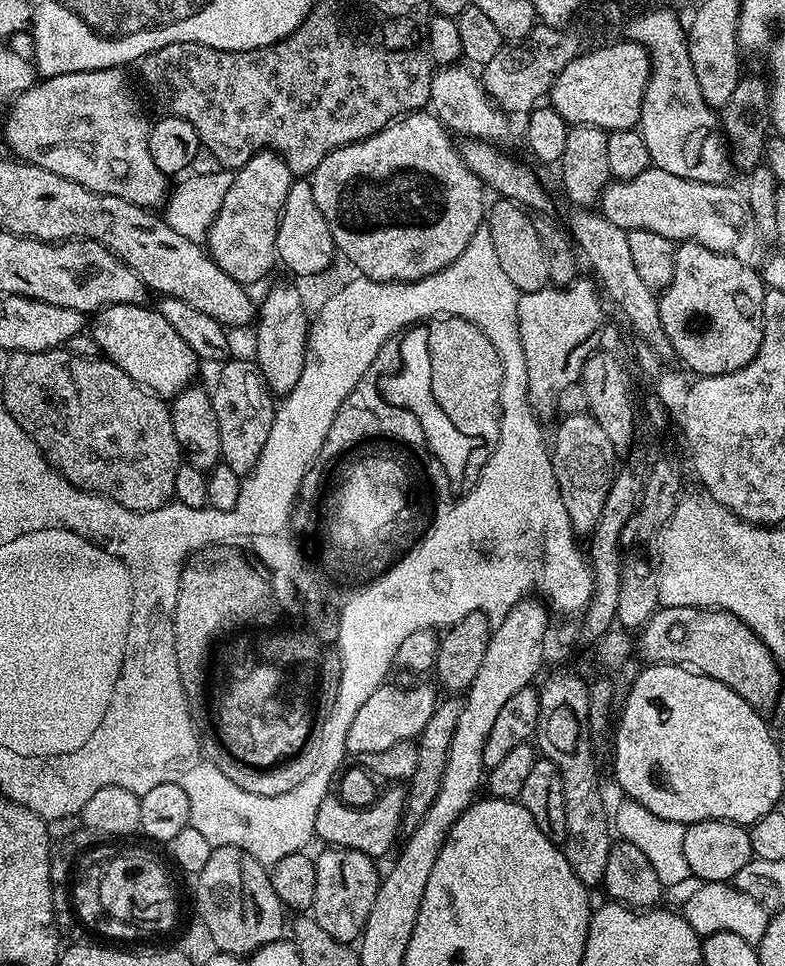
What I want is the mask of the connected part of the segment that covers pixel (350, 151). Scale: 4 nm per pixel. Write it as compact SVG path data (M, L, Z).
M417 110L393 120L370 138L326 154L312 171L314 202L318 202L318 210L322 210L326 226L330 226L339 255L345 256L361 277L393 282L425 280L456 263L462 250L470 246L470 238L485 223L486 185L466 166L451 138L449 129L435 114Z

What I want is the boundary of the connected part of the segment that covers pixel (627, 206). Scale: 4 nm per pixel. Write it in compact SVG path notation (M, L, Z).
M655 166L646 169L638 178L629 180L612 180L598 201L598 211L614 226L631 230L641 228L654 234L662 234L662 238L670 238L674 242L691 242L701 244L715 252L738 258L738 262L749 266L759 265L762 241L755 228L754 217L748 205L748 197L743 191L732 188L731 183L707 184L694 182L690 178L678 178L678 174L670 174Z

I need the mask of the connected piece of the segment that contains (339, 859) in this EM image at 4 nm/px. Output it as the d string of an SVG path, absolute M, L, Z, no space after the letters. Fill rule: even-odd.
M349 848L323 849L325 852L315 853L316 885L314 886L314 902L310 914L330 934L330 938L341 944L351 945L359 941L364 934L366 918L370 918L370 906L374 906L374 898L380 889L381 869L376 869L377 861L371 856Z

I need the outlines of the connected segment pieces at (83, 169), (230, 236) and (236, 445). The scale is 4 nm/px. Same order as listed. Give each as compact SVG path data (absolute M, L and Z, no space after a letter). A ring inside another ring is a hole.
M103 68L41 79L12 101L4 120L2 140L21 161L50 170L62 178L70 178L70 182L78 182L78 186L126 198L126 202L152 210L165 203L170 192L170 180L162 170L158 170L158 166L154 166L154 158L150 158L150 120L144 117L122 73L120 68Z
M271 150L259 152L258 155L250 158L250 162L246 162L233 175L230 190L218 210L215 222L208 231L206 248L218 267L226 270L226 274L230 274L230 278L234 278L238 283L253 286L252 284L258 283L272 267L277 267L276 243L278 242L278 226L286 202L286 194L290 194L293 179L290 166L286 166L284 158Z
M229 358L223 361L219 368L216 385L211 385L210 391L214 414L218 417L218 435L222 441L220 458L223 464L234 470L234 474L243 478L254 470L260 460L262 450L266 446L266 438L270 438L278 404L266 378L262 378L262 370L255 359Z

